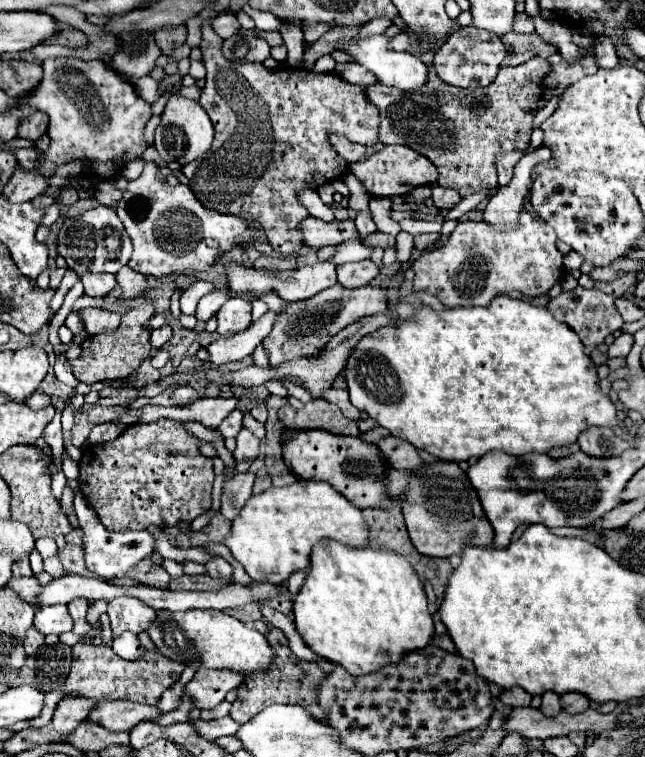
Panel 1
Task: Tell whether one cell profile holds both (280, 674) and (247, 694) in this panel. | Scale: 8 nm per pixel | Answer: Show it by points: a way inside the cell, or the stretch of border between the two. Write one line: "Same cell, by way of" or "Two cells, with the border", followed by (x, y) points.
Same cell, by way of (265, 686)

